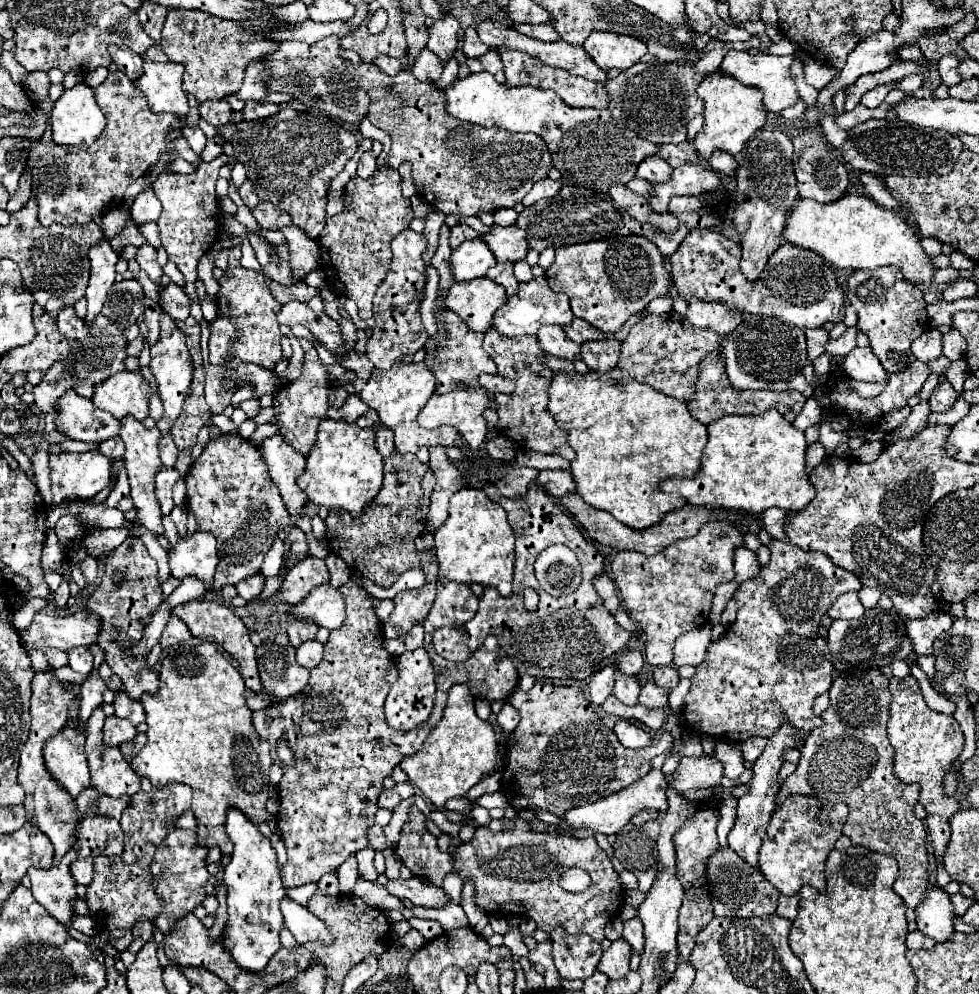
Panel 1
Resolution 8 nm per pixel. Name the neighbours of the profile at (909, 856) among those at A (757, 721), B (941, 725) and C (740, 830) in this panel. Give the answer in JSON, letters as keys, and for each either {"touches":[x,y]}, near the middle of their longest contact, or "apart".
{"A":{"touches":[817,726]},"B":{"touches":[893,746]},"C":{"touches":[777,795]}}

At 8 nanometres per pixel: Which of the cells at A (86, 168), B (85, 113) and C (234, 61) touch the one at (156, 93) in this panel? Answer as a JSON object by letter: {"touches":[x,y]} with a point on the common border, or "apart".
{"A":{"touches":[149,106]},"B":"apart","C":{"touches":[182,74]}}

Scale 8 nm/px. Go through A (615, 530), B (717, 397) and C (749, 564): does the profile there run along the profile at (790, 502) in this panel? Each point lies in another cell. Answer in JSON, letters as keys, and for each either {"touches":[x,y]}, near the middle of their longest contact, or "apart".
{"A":{"touches":[695,506]},"B":{"touches":[754,415]},"C":"apart"}

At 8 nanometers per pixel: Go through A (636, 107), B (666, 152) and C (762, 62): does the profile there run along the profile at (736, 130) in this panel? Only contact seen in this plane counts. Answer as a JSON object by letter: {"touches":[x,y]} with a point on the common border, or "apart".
{"A":{"touches":[697,88]},"B":{"touches":[696,151]},"C":{"touches":[746,85]}}

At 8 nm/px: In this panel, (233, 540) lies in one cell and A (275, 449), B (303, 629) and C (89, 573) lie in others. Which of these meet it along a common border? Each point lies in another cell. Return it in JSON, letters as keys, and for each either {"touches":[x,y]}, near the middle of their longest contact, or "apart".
{"A":{"touches":[274,483]},"B":"apart","C":"apart"}

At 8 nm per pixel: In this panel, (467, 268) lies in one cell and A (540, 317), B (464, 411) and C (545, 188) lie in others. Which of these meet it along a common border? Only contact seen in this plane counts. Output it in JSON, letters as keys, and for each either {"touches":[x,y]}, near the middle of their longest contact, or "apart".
{"A":"apart","B":"apart","C":"apart"}

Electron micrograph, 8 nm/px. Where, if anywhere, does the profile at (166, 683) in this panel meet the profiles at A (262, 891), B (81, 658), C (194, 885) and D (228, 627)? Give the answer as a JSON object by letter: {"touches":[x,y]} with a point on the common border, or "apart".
{"A":{"touches":[225,822]},"B":"apart","C":{"touches":[197,841]},"D":{"touches":[216,645]}}

